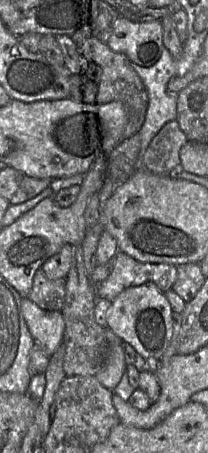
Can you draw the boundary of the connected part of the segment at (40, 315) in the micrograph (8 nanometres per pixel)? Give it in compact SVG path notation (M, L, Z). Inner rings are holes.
M23 298L21 312L34 342L51 357L63 341L65 321L61 311L43 310Z

